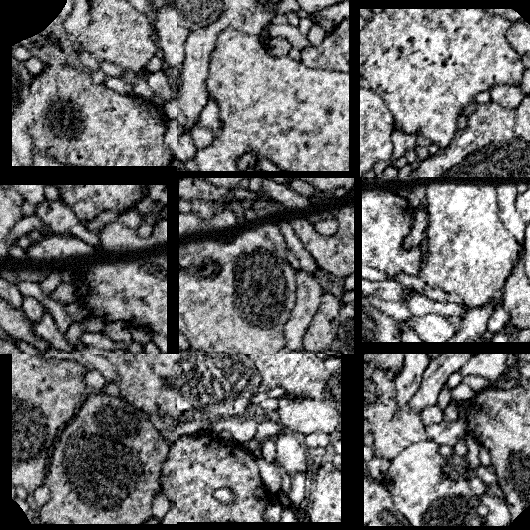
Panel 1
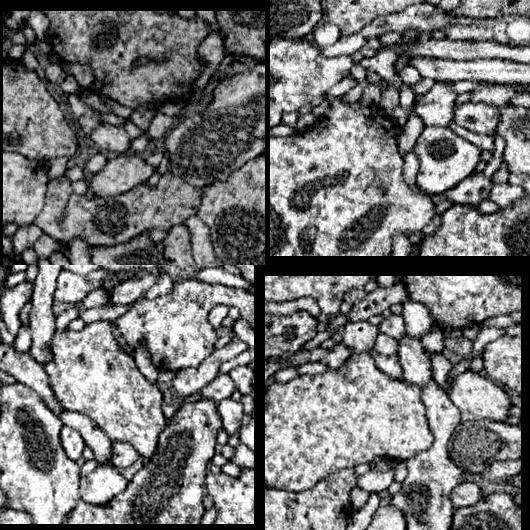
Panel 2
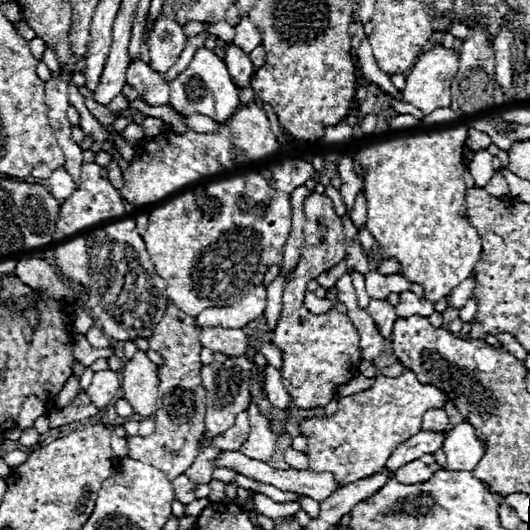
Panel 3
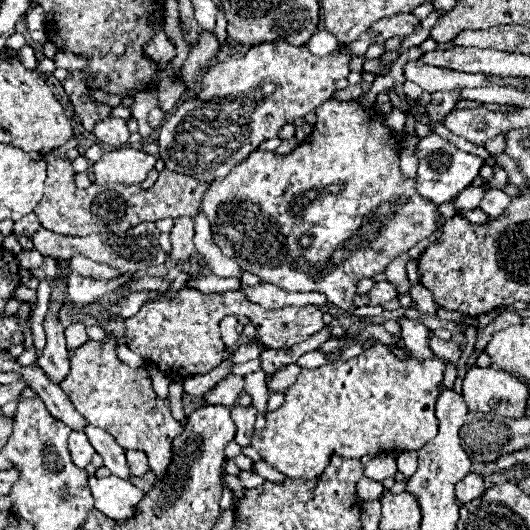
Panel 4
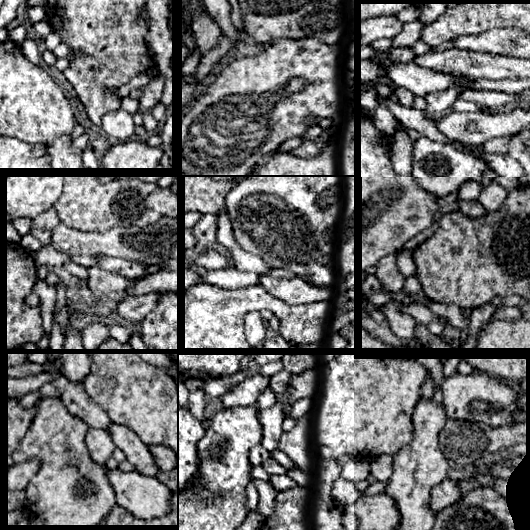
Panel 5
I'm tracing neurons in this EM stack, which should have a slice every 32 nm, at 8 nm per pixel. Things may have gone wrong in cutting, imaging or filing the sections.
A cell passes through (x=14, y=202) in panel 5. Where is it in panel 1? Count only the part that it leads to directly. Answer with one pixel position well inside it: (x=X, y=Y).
(x=442, y=511)

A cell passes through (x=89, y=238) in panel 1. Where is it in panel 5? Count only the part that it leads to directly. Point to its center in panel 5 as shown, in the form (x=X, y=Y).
(x=469, y=192)

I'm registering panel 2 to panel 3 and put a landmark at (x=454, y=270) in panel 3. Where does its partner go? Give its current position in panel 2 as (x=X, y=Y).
(x=272, y=468)

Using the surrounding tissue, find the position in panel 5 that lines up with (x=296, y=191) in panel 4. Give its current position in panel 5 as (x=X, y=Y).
(x=323, y=186)

